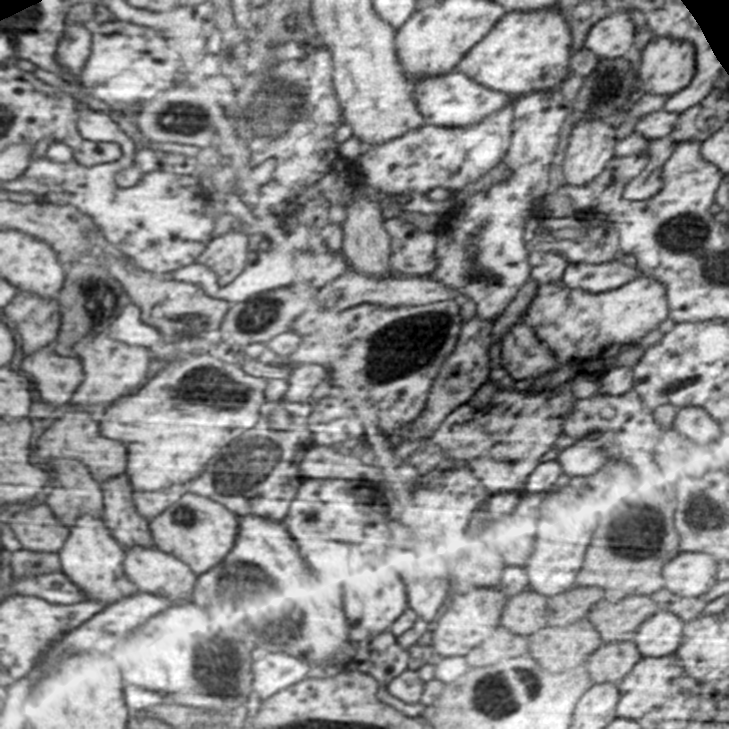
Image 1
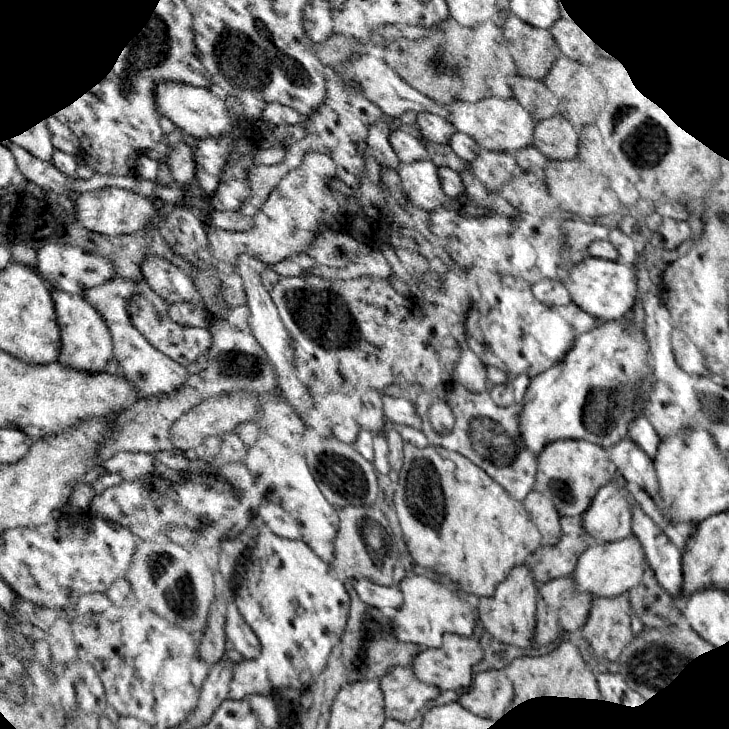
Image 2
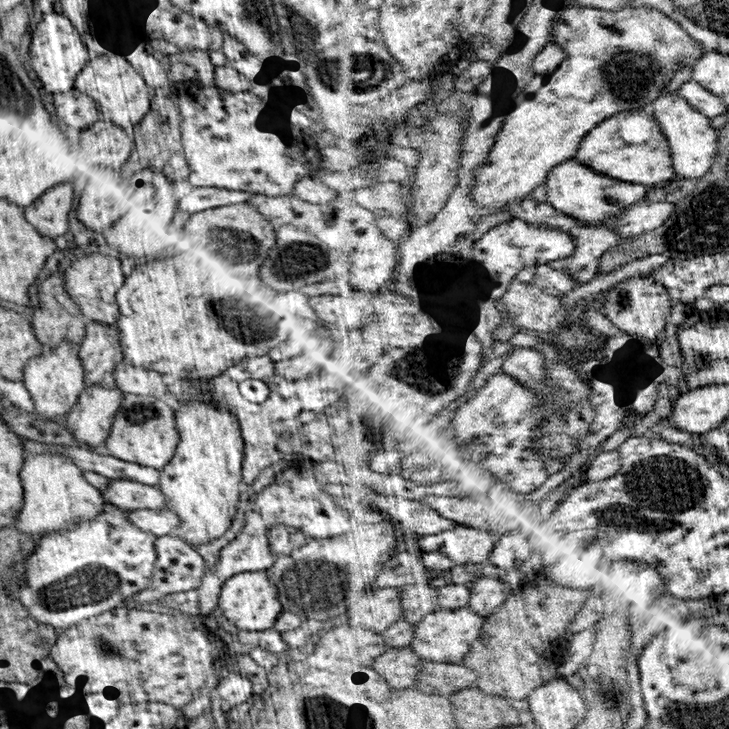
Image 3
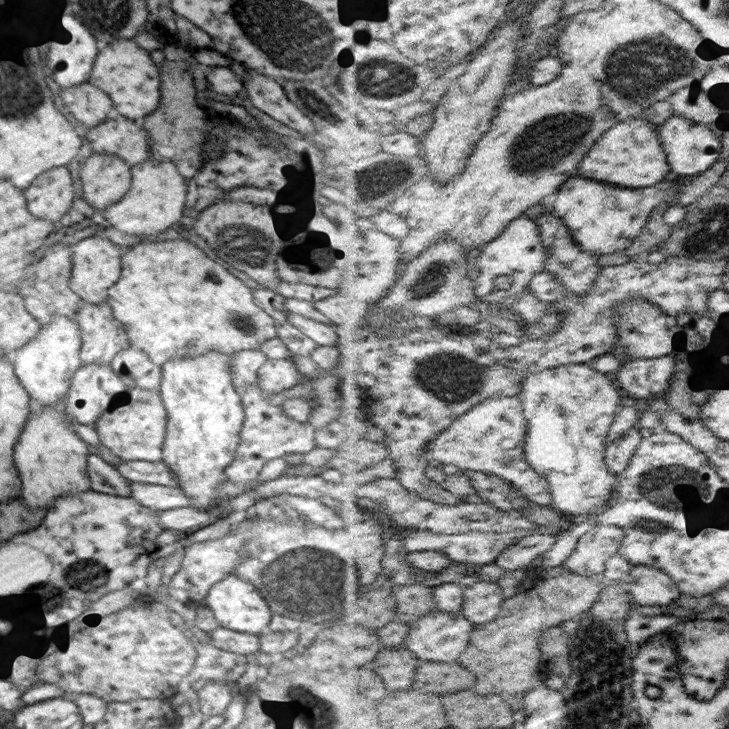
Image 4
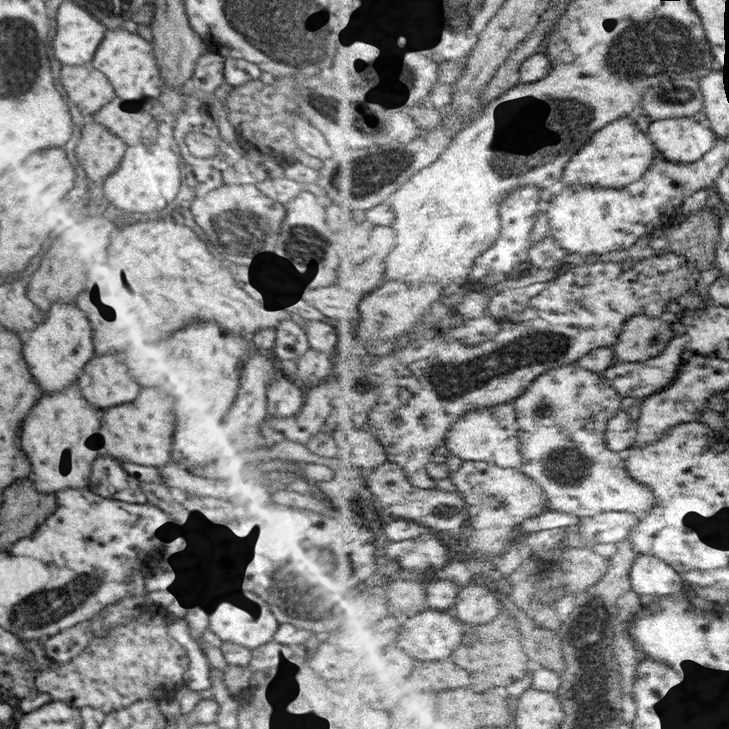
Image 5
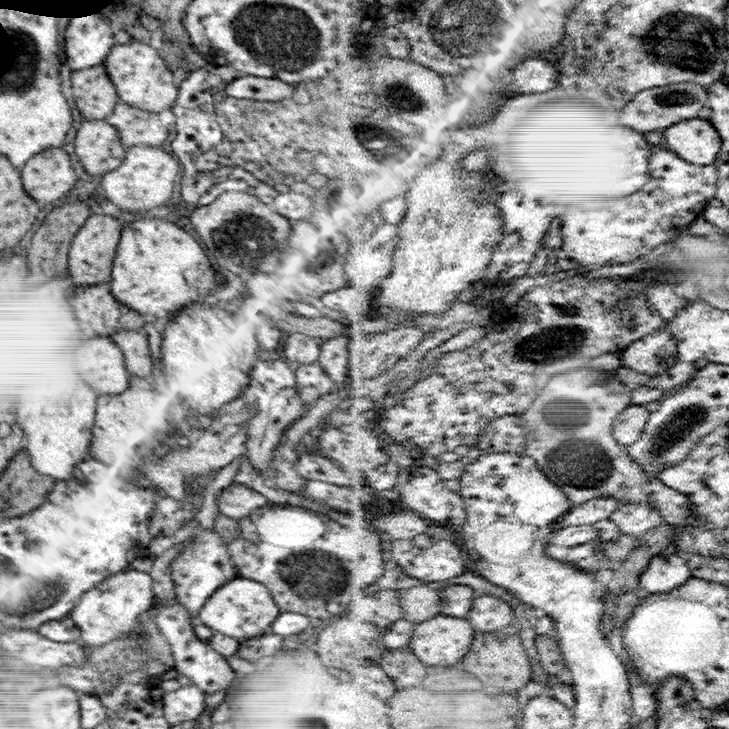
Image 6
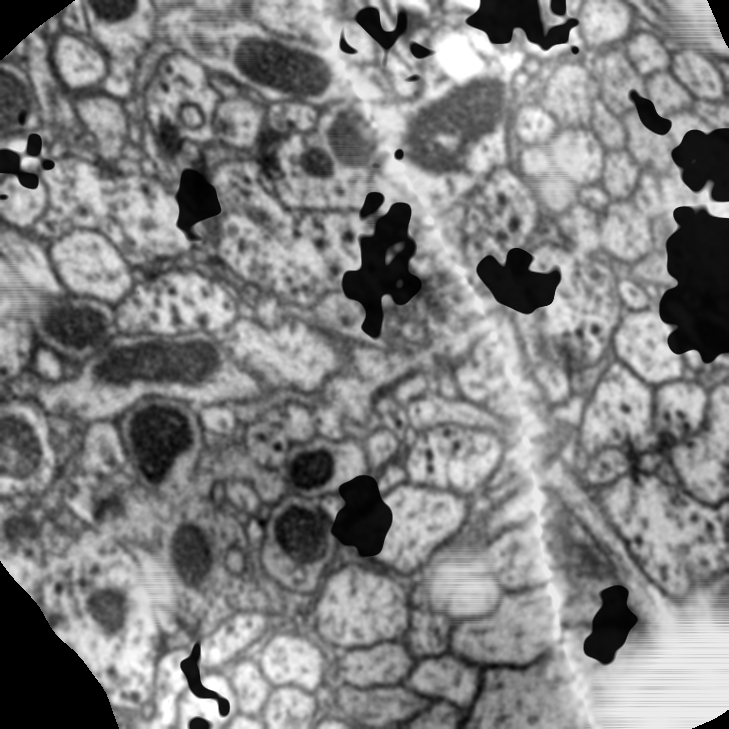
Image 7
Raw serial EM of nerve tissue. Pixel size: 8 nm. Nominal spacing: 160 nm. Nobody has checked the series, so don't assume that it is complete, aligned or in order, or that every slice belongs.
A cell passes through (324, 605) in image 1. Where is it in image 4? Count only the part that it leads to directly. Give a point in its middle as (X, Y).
(204, 419)

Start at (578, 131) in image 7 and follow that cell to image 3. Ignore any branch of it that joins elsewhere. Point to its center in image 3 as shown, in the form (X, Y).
(446, 636)

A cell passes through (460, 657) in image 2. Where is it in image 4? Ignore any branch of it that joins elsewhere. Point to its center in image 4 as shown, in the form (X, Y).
(104, 178)

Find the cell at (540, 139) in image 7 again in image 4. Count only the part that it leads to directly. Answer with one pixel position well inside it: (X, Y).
(483, 603)

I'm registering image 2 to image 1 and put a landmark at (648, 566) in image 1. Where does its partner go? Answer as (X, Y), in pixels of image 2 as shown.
(472, 38)

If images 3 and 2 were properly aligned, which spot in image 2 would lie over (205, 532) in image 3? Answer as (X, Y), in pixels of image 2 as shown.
(596, 367)

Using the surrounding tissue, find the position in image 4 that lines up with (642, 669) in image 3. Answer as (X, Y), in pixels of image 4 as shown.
(637, 665)

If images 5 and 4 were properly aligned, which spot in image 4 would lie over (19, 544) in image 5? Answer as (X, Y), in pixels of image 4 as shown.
(13, 537)

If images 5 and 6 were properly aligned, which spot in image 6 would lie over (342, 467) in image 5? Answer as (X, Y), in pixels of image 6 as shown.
(354, 467)

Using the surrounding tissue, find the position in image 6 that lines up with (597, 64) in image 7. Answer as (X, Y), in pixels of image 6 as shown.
(510, 707)

